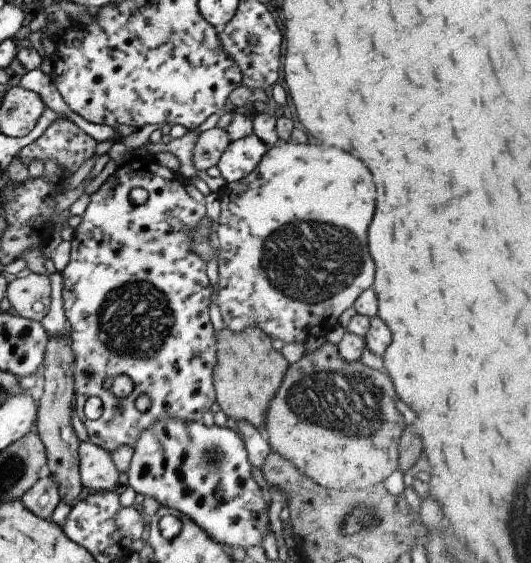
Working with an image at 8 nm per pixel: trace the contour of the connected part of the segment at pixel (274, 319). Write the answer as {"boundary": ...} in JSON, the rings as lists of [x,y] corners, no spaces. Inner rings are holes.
{"boundary":[[[278,139],[276,145],[268,147],[262,155],[260,162],[250,171],[249,175],[238,179],[236,182],[226,182],[218,189],[218,205],[220,206],[220,217],[218,225],[215,225],[218,262],[218,292],[216,293],[216,306],[224,328],[230,332],[237,333],[251,326],[260,329],[268,338],[279,339],[284,344],[304,344],[310,337],[325,336],[335,325],[339,325],[338,317],[350,308],[356,297],[372,285],[374,265],[366,251],[366,227],[374,213],[374,183],[366,167],[354,159],[350,153],[344,153],[336,147],[322,147],[322,145],[298,144],[282,142]]]}

